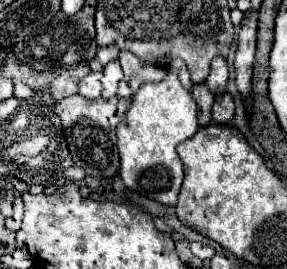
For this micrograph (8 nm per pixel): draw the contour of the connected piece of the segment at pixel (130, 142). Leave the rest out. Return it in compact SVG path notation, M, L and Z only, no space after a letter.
M167 72L161 82L143 84L131 100L125 120L117 126L117 146L121 156L119 176L123 184L135 192L147 194L151 200L175 206L183 182L183 164L175 148L183 140L193 138L197 130L197 104L181 86L177 74Z

